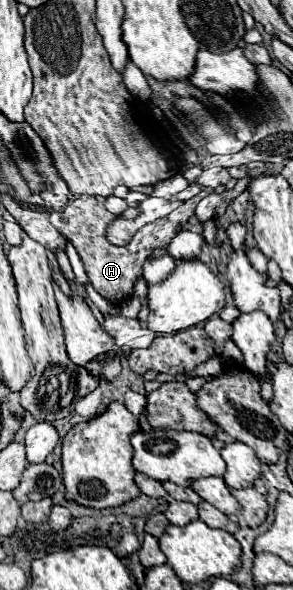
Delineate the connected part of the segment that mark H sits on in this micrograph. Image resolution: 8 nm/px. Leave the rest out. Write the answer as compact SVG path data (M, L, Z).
M200 190L198 196L186 200L184 204L180 204L176 210L172 210L166 218L160 218L152 224L142 226L126 246L114 246L108 242L106 238L106 228L110 226L115 216L106 210L102 202L99 202L94 196L80 196L72 202L66 204L66 208L62 212L52 212L50 214L50 222L58 228L58 232L62 236L66 236L76 252L82 258L82 264L86 268L86 274L90 278L90 284L96 288L96 292L100 296L104 296L106 300L110 300L112 304L126 300L132 294L134 282L138 276L142 276L142 264L146 262L146 258L154 252L154 250L166 250L170 240L186 226L186 222L190 220L190 216L194 216L196 204L208 194L208 190Z

